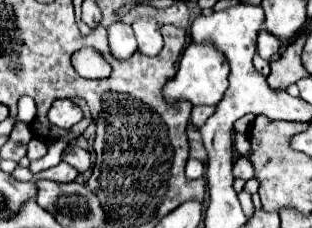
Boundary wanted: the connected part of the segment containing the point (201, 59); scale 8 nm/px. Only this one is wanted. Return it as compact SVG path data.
M189 44L181 54L177 74L163 86L163 100L167 100L167 104L187 100L193 106L215 106L223 98L223 92L227 90L227 76L229 66L215 46Z

